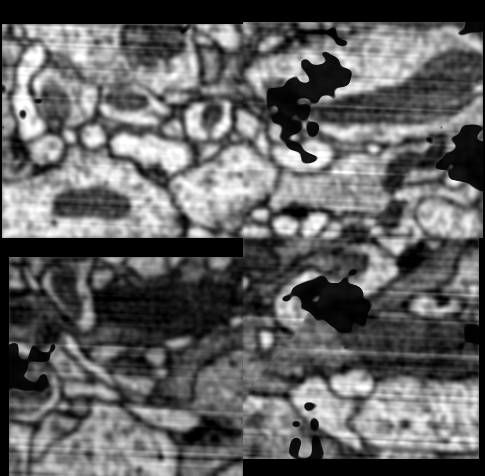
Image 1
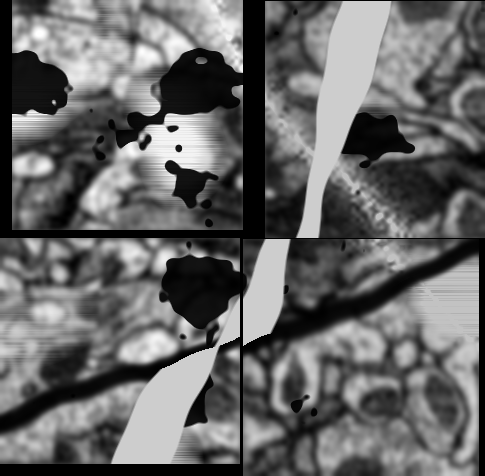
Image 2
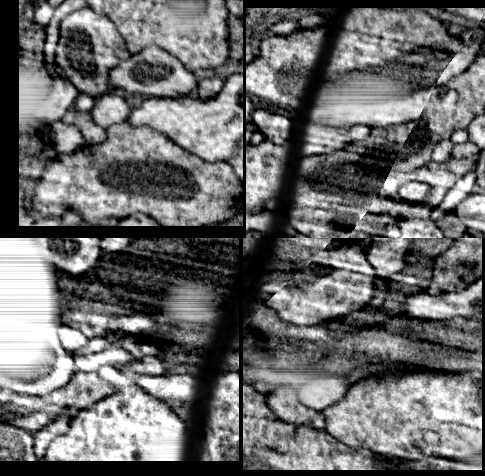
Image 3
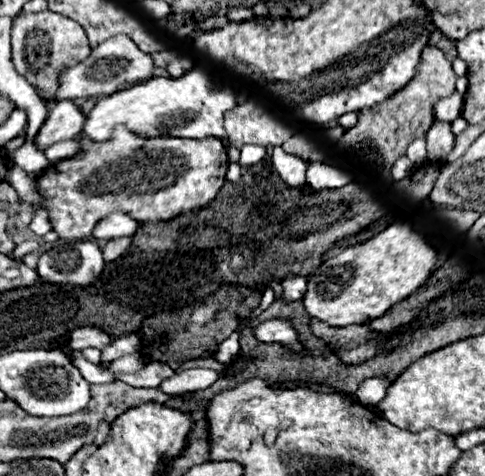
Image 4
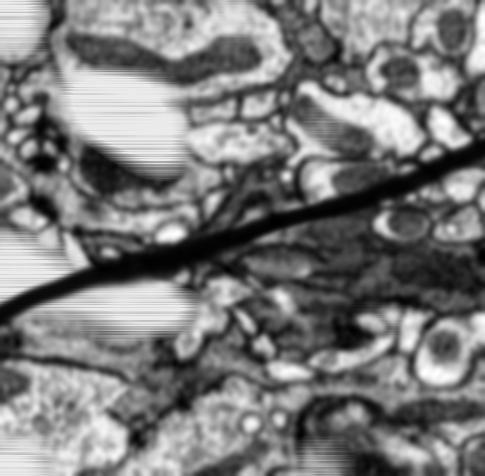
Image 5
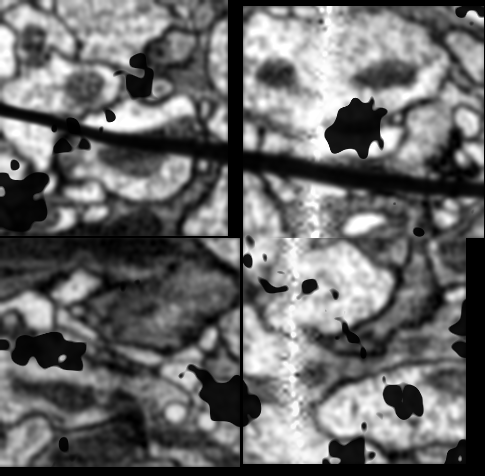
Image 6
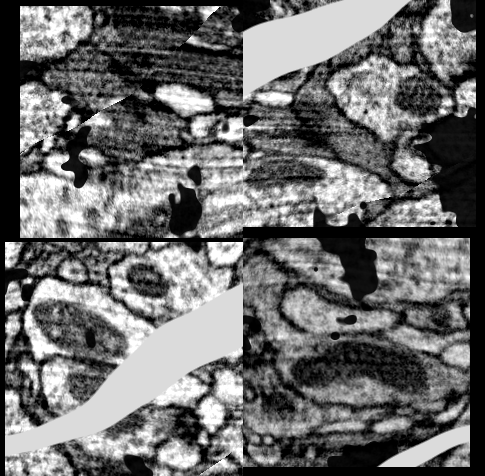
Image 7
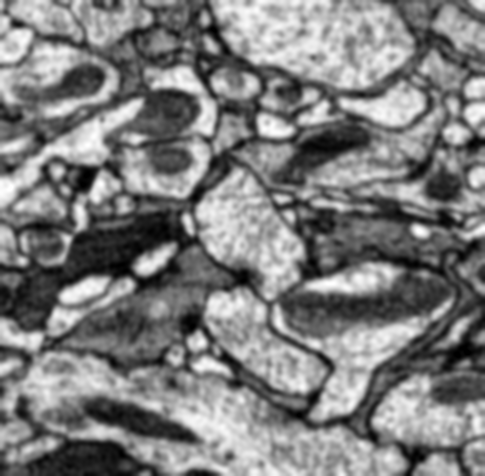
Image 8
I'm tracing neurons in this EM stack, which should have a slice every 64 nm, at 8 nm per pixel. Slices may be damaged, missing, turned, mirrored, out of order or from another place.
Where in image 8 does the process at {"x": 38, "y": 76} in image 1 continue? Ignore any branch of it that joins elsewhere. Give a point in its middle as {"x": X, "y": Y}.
{"x": 52, "y": 20}

